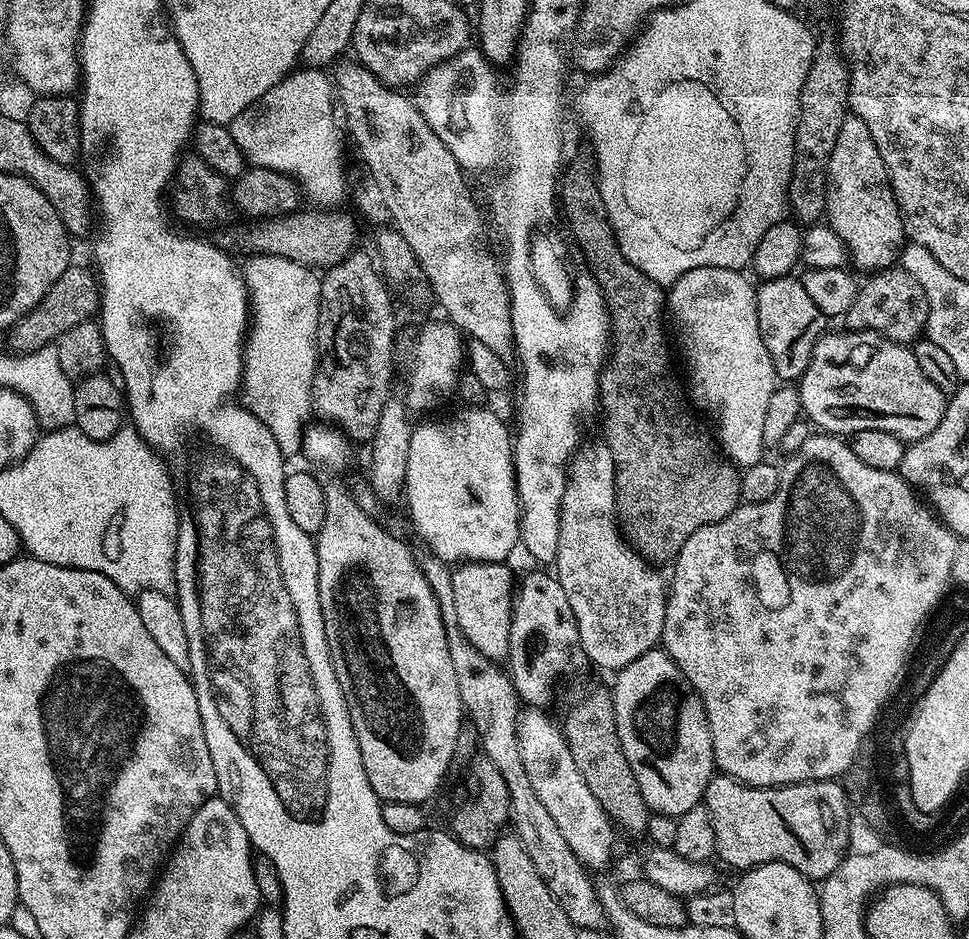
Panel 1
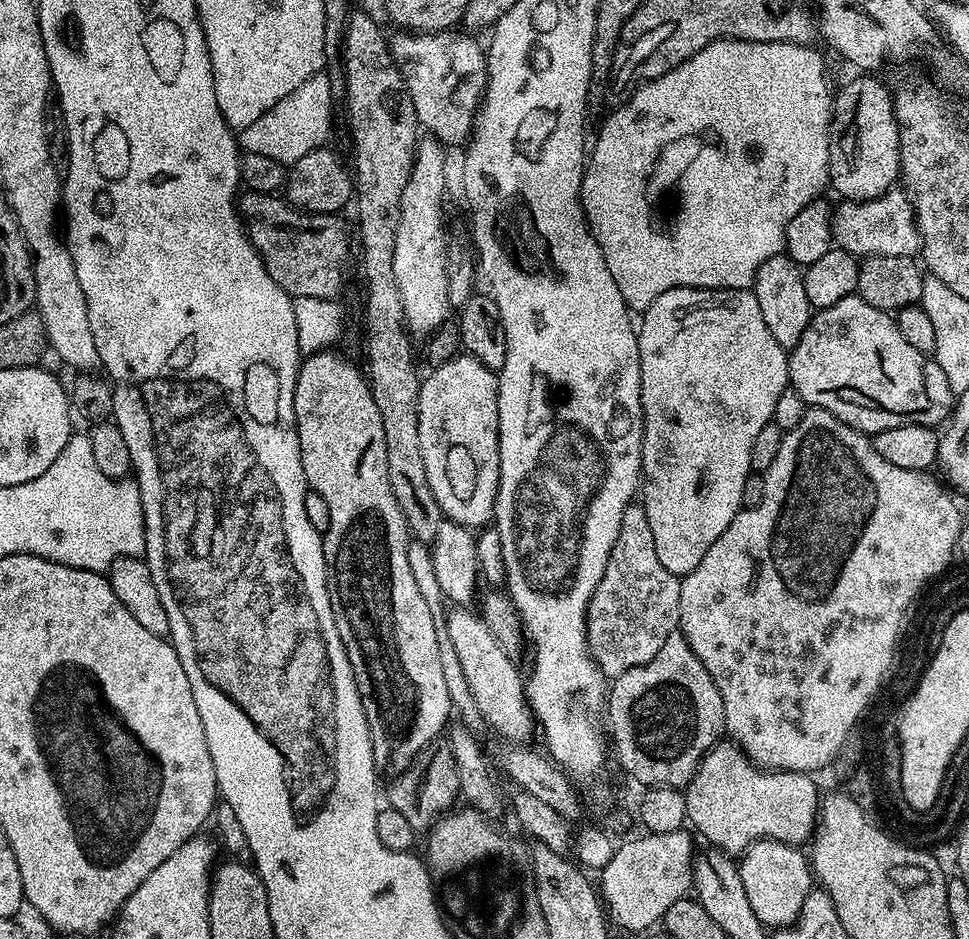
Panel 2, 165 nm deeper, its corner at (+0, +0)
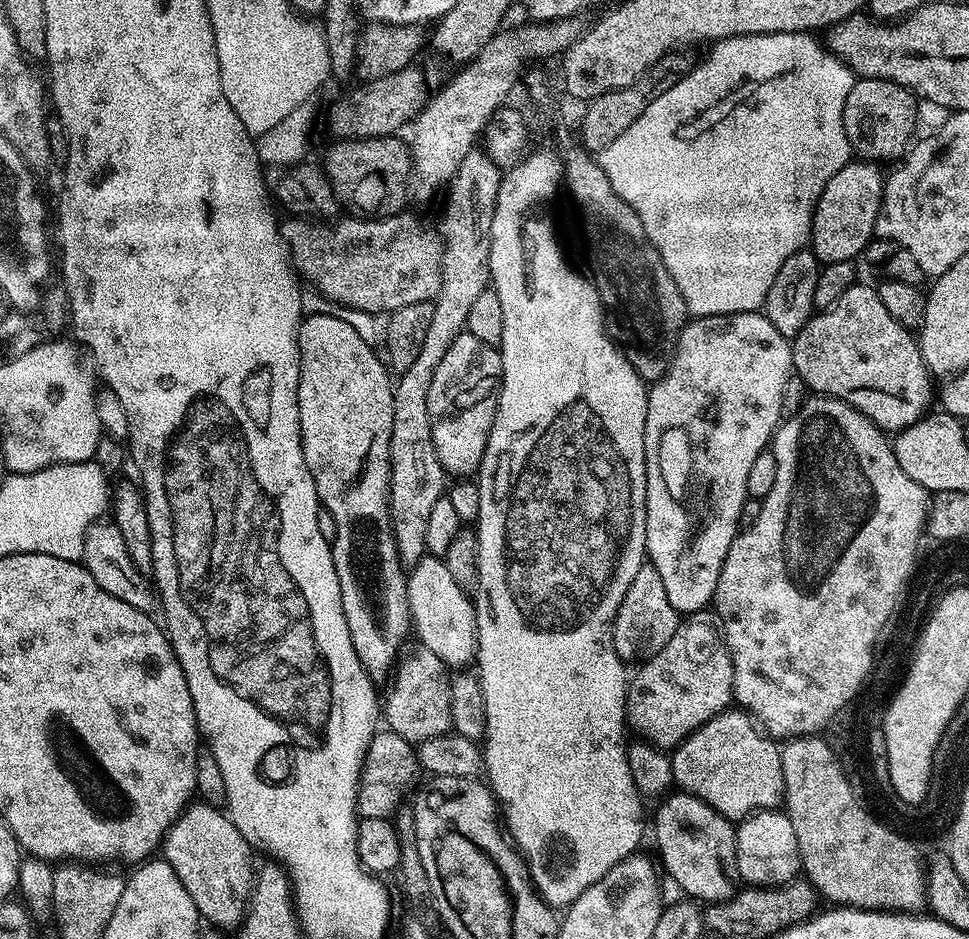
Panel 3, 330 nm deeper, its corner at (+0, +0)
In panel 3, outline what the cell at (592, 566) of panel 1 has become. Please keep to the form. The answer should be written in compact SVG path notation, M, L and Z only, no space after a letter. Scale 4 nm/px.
M645 562L634 574L630 588L622 598L612 623L612 645L621 660L625 662L643 662L649 660L666 642L670 642L670 634L679 626L681 613L670 606L670 598L666 598L666 590L662 586L662 578L658 578L658 570L650 563Z

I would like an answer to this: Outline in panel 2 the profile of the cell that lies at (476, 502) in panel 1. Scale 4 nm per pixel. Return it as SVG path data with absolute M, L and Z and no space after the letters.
M457 354L444 364L435 365L429 376L423 377L420 385L420 409L418 410L418 439L422 441L422 462L426 466L426 478L430 482L430 490L434 490L434 498L438 502L445 517L458 522L464 528L479 530L493 519L498 494L498 478L500 477L500 427L498 426L498 390L500 382L497 373L492 372L482 362L467 354Z

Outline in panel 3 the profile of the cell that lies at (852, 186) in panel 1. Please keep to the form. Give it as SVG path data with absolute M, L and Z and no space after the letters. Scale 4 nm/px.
M857 79L844 107L844 125L853 153L864 162L899 161L917 135L916 103L917 97L900 84L889 80Z

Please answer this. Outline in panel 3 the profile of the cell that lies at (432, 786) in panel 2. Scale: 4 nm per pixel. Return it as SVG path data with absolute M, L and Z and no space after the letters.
M377 731L364 755L360 790L356 795L357 813L363 818L389 819L401 807L404 795L415 786L419 776L422 776L422 767L414 744L394 731Z

